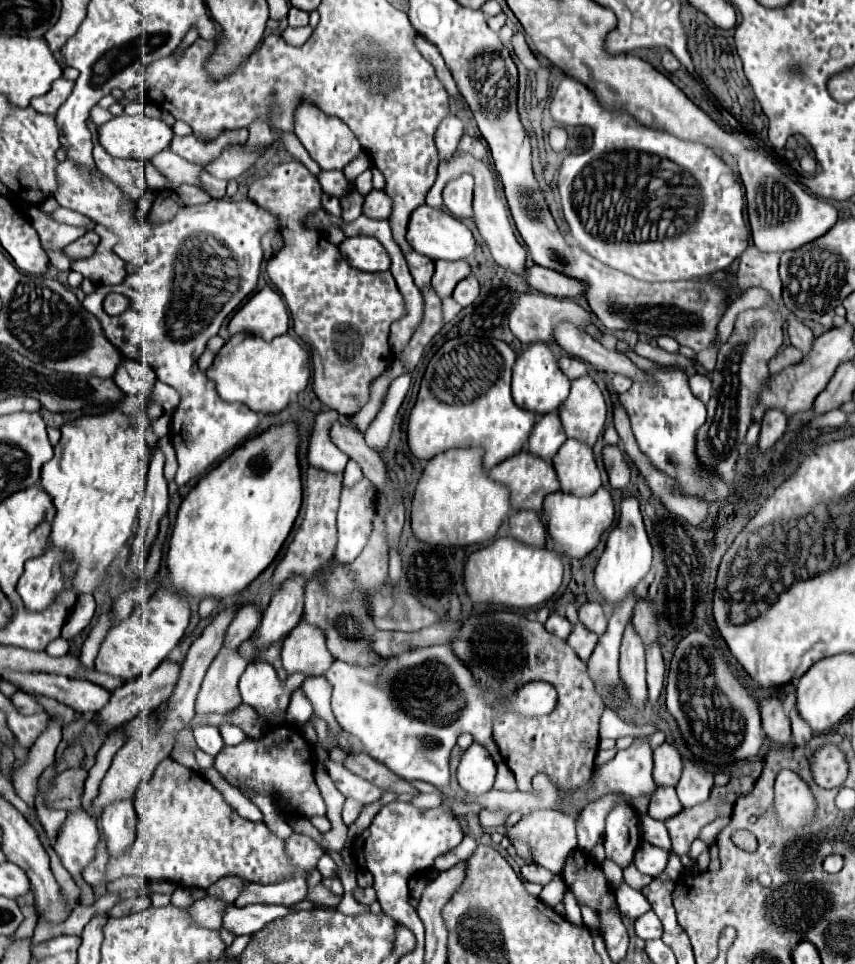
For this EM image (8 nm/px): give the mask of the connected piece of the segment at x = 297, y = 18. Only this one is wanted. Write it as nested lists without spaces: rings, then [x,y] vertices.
[[[291,6],[288,12],[288,26],[306,26],[309,24],[309,13]]]

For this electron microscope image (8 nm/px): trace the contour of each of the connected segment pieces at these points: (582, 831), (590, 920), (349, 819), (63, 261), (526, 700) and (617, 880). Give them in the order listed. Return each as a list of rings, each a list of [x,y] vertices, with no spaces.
[[[606,794],[582,810],[582,814],[578,816],[578,848],[580,850],[590,852],[600,842],[604,832],[604,818],[610,812],[614,802],[626,802],[626,800],[616,794]]]
[[[580,904],[580,908],[582,908],[582,918],[584,918],[584,926],[598,930],[598,928],[600,928],[600,918],[598,918],[598,914],[596,914],[596,912],[592,910],[592,908],[584,906],[584,904]]]
[[[346,800],[344,802],[344,810],[342,810],[342,818],[344,818],[344,824],[346,826],[352,826],[354,822],[356,822],[356,818],[358,818],[358,814],[362,812],[362,808],[364,808],[364,804],[360,804],[360,802],[356,802],[356,800]]]
[[[52,252],[52,254],[50,254],[50,264],[56,266],[58,270],[64,270],[64,272],[70,272],[70,270],[72,270],[72,268],[70,268],[72,260],[70,260],[64,252]]]
[[[530,682],[522,686],[518,694],[514,692],[514,696],[510,698],[510,706],[516,712],[528,716],[548,714],[554,710],[554,704],[556,704],[556,692],[546,682]]]
[[[604,860],[604,864],[602,864],[602,872],[604,872],[604,876],[606,876],[606,880],[608,880],[608,886],[610,886],[610,890],[618,890],[620,888],[620,884],[624,882],[624,876],[622,876],[622,868],[618,868],[612,860]]]

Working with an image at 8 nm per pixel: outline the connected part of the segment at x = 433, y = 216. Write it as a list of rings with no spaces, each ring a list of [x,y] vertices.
[[[426,204],[412,212],[406,238],[408,238],[410,246],[412,246],[416,252],[432,258],[434,262],[436,262],[436,260],[448,260],[448,262],[466,260],[466,258],[474,252],[474,248],[476,248],[476,240],[474,240],[472,232],[470,232],[460,220],[456,220],[452,214],[448,214],[448,212],[444,212],[444,210],[430,208],[430,206],[426,206]]]

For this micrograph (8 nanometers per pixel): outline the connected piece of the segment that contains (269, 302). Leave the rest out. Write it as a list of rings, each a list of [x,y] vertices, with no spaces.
[[[270,286],[256,292],[230,320],[228,332],[250,332],[264,340],[272,340],[278,334],[286,334],[290,326],[290,316],[280,294]]]

